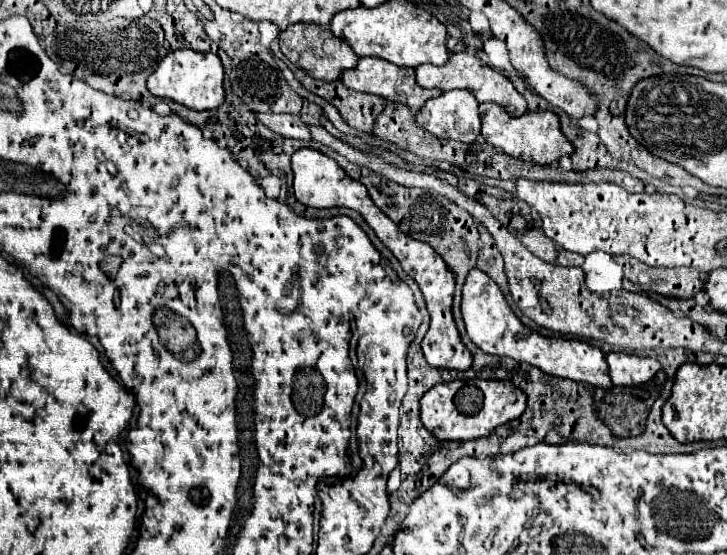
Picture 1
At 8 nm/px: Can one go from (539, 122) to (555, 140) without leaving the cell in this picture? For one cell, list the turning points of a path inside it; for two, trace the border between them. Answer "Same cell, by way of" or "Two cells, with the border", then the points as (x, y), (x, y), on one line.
Same cell, by way of (539, 139)

